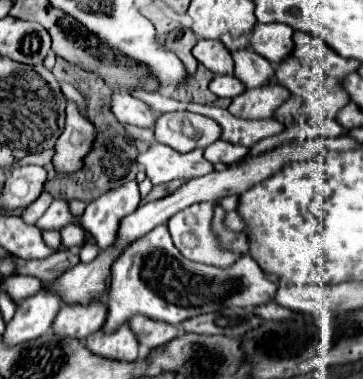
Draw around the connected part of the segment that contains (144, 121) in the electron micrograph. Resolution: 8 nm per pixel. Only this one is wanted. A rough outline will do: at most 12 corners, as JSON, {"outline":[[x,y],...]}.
{"outline":[[117,92],[111,106],[123,124],[153,128],[151,108]]}

